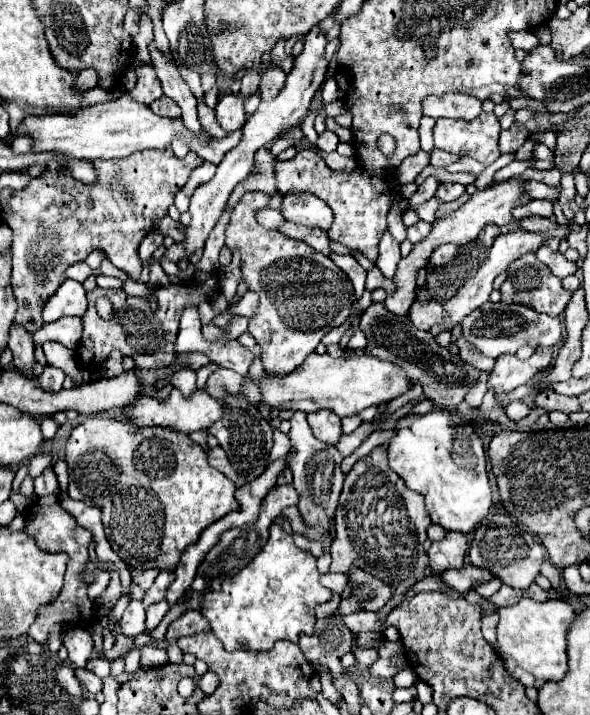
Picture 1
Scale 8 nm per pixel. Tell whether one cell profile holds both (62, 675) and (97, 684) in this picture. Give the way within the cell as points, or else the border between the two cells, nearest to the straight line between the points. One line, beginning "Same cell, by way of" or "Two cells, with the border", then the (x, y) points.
Two cells, with the border (74, 668), (75, 674), (77, 675), (77, 678), (84, 684), (87, 694)

